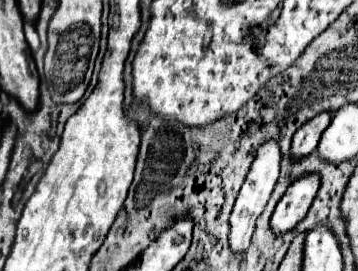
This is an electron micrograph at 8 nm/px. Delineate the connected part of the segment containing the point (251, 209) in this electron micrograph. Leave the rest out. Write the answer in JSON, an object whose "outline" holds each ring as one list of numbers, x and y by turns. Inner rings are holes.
{"outline":[[266,140,256,150,254,162,250,166,250,172,246,176,246,182,242,184,242,190,240,190,238,198,236,198,236,204,234,204,234,210,232,210,232,216,230,216,230,248,234,252,242,252,242,250,248,248,252,232,254,232,256,218,262,214,262,210,264,210,272,190,274,190,274,184,278,180,280,162,282,162,282,152,280,152,280,144,276,140]]}

